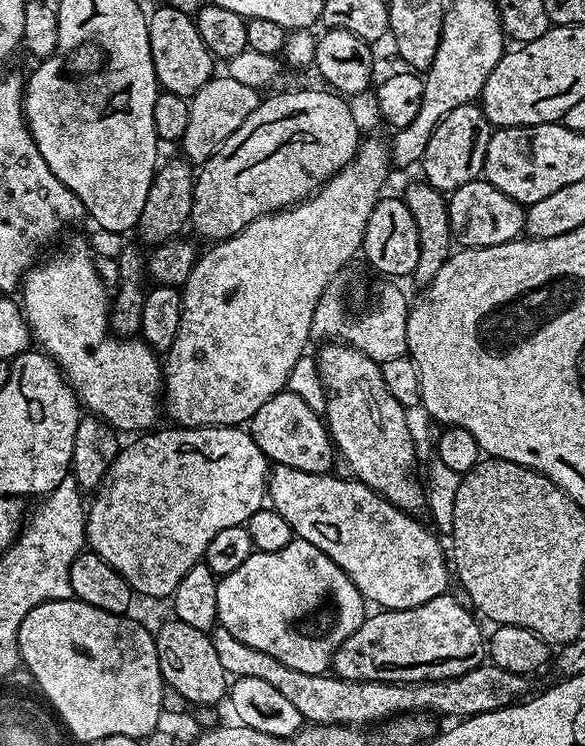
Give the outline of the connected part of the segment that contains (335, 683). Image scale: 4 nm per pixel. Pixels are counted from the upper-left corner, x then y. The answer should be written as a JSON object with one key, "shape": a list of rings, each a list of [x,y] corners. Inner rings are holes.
{"shape":[[[217,626],[210,635],[218,659],[229,677],[262,678],[262,682],[270,682],[270,686],[275,686],[298,710],[301,721],[308,724],[376,726],[401,714],[424,713],[437,717],[480,718],[485,714],[499,713],[496,712],[499,708],[508,708],[515,700],[522,699],[529,683],[522,674],[510,674],[510,670],[502,670],[491,662],[479,664],[457,680],[423,680],[417,684],[344,680],[335,674],[302,674],[302,670],[282,666],[282,662],[270,658],[270,654],[262,654],[262,650],[238,642],[230,630]]]}

